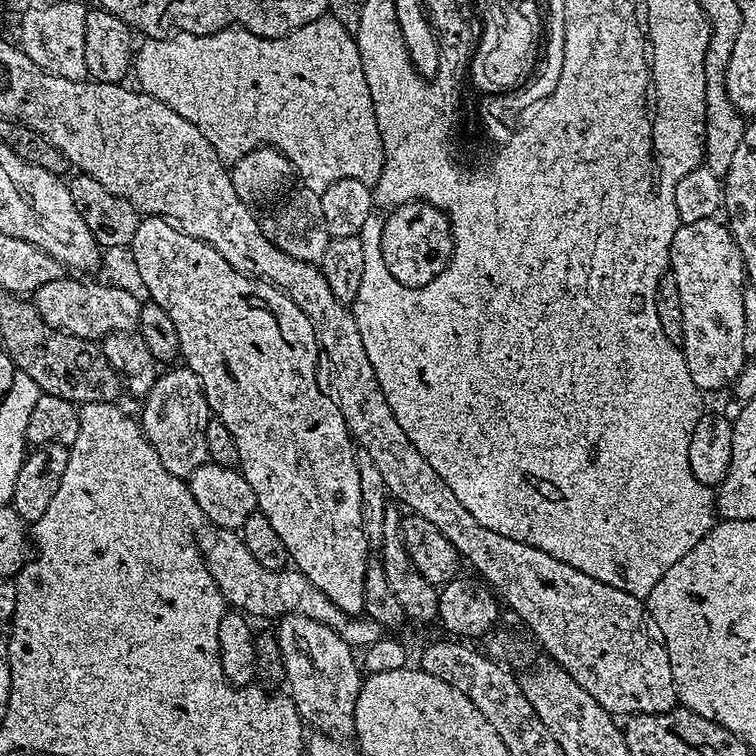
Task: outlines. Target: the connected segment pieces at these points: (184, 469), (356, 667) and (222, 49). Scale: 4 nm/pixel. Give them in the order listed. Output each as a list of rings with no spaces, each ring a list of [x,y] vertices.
[[[187,366],[169,367],[169,372],[161,371],[156,377],[153,388],[147,396],[143,397],[144,409],[138,415],[138,423],[144,431],[144,437],[154,446],[158,458],[170,470],[170,474],[181,478],[187,478],[198,466],[209,463],[208,456],[208,420],[210,421],[210,409],[208,399],[204,397],[204,391],[200,380]]]
[[[282,616],[279,617],[278,625],[280,629],[275,629],[278,646],[281,647],[282,658],[285,662],[285,674],[287,676],[287,687],[290,695],[296,701],[296,709],[305,725],[312,724],[317,733],[328,736],[332,740],[347,741],[355,733],[354,726],[354,706],[358,702],[358,694],[362,683],[362,668],[354,657],[354,650],[330,626],[322,622],[314,622],[305,616]]]
[[[331,14],[319,16],[314,22],[294,30],[288,36],[280,36],[277,40],[267,40],[265,36],[256,36],[244,28],[233,26],[209,36],[177,32],[163,38],[148,38],[143,42],[145,44],[141,48],[139,45],[134,56],[134,76],[136,72],[136,80],[140,83],[137,84],[139,91],[148,92],[154,98],[158,98],[158,102],[170,106],[174,114],[182,114],[182,118],[186,118],[186,122],[195,126],[206,138],[206,142],[214,146],[221,160],[235,162],[256,148],[267,146],[279,149],[279,152],[289,160],[295,175],[300,175],[299,183],[318,193],[324,192],[326,186],[334,186],[334,182],[339,180],[357,180],[365,186],[374,186],[378,182],[384,165],[384,147],[378,130],[378,118],[374,114],[374,102],[370,98],[370,86],[366,86],[366,74],[362,70],[362,58],[358,54],[355,35]]]

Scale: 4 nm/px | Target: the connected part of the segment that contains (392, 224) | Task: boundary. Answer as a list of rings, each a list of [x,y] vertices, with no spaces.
[[[423,200],[400,204],[387,216],[388,221],[380,232],[380,256],[384,259],[385,270],[392,275],[389,277],[407,288],[421,288],[438,278],[452,257],[452,227],[448,224],[448,217]]]

